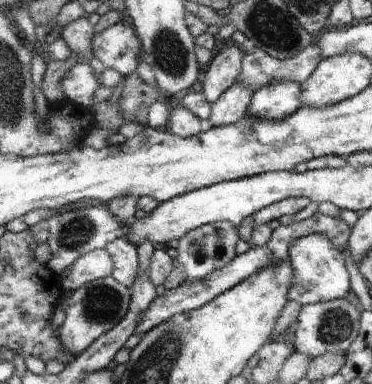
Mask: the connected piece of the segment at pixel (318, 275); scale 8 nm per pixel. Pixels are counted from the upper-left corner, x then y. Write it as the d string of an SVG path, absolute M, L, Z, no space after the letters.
M317 233L303 235L289 243L287 255L293 269L293 279L287 291L289 301L295 301L302 306L345 298L350 288L347 269L343 265L341 252L329 243L329 239Z

